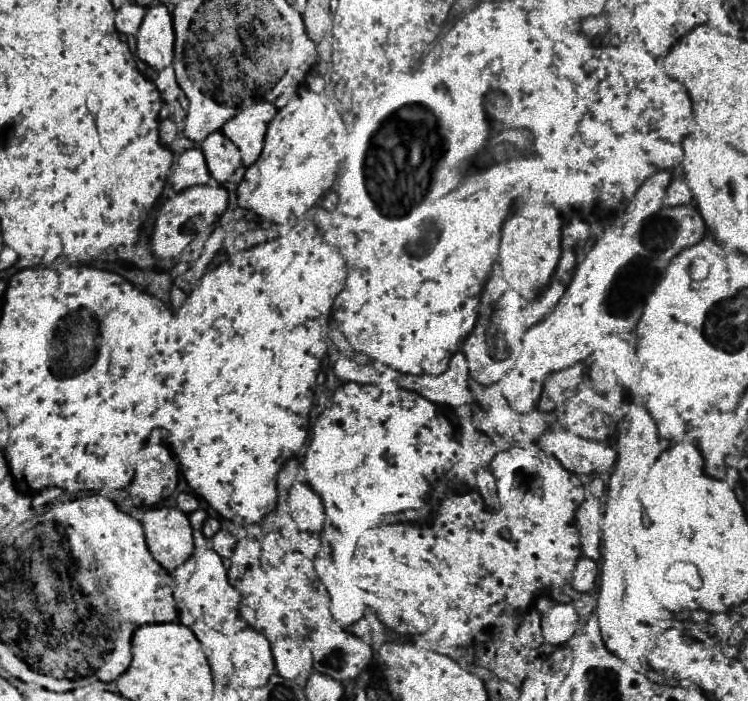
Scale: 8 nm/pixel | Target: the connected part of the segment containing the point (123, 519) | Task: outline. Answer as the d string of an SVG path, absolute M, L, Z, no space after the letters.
M83 496L59 504L59 522L67 522L67 532L85 532L81 540L81 544L87 544L85 556L89 558L89 564L101 566L101 576L105 576L109 592L113 592L113 624L121 624L125 636L113 636L113 644L109 644L109 652L105 652L105 664L93 664L93 676L89 678L99 682L117 680L133 660L131 640L139 626L177 622L175 600L171 594L173 576L151 558L143 526L133 516L119 512L105 496Z

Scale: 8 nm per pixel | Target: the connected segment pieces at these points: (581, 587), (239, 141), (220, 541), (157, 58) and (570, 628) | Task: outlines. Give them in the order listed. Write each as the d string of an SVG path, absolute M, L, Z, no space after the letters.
M581 556L575 564L575 570L573 570L571 588L575 592L587 592L587 590L591 590L593 580L595 580L595 562L587 556Z
M257 102L249 108L239 110L223 124L221 134L241 150L243 168L249 168L257 162L265 136L265 126L273 118L273 114L275 106L271 102Z
M219 530L213 538L211 538L211 546L213 550L221 556L221 558L229 558L233 554L233 546L235 546L235 536L227 530Z
M153 6L137 34L137 58L153 70L163 70L173 62L173 26L165 6Z
M553 604L541 616L543 638L551 646L567 644L571 636L577 632L577 626L579 626L579 618L571 604Z

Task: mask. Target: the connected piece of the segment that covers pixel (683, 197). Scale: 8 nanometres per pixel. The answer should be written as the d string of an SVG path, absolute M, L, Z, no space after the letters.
M675 176L667 190L665 190L665 204L671 206L671 204L687 204L691 200L691 190L689 186L683 182L681 176Z

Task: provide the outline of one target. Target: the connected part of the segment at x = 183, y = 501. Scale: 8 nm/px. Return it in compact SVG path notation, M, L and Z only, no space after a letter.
M179 494L177 504L179 504L179 510L185 512L185 514L191 514L193 510L199 508L199 500L195 496L191 496L191 494Z

